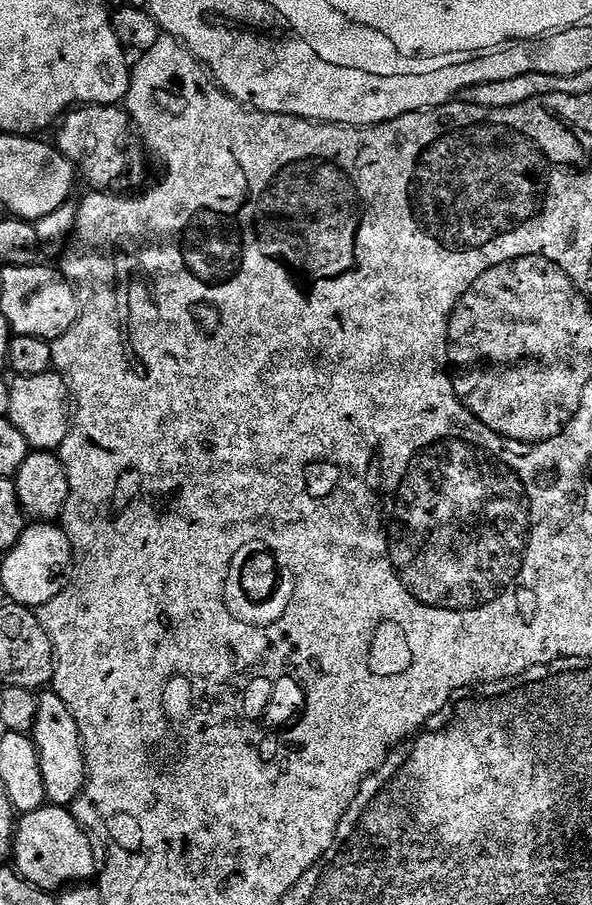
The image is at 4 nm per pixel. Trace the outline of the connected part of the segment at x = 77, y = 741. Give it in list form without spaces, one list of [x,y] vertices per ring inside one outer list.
[[[44,690],[39,693],[38,714],[30,735],[40,755],[42,780],[46,786],[48,800],[61,806],[71,805],[88,778],[88,767],[84,761],[84,743],[80,737],[78,722],[74,722],[70,706],[62,702],[56,691]]]

